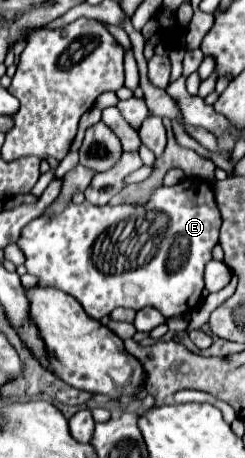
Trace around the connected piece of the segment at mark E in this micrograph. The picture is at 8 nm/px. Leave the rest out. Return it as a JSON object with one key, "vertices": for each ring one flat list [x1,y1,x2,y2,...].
{"vertices":[[181,180,175,186,161,186,145,206,93,206,89,202,69,204,55,218,37,218,29,222,17,246,25,254,25,268,37,276,37,286,57,288,81,302,85,312,93,318,103,318,115,308,125,306,141,310,145,306,157,308,165,318,189,314,201,300,205,288,203,272,211,260,211,248,219,238,221,216,213,202,211,184,203,180]]}

